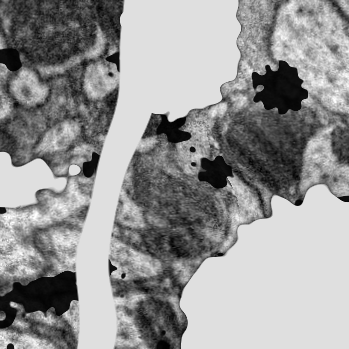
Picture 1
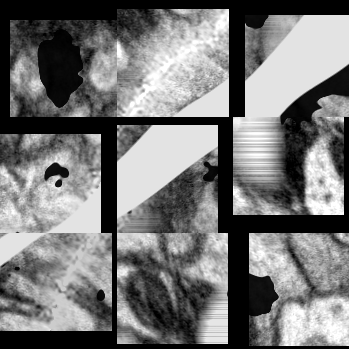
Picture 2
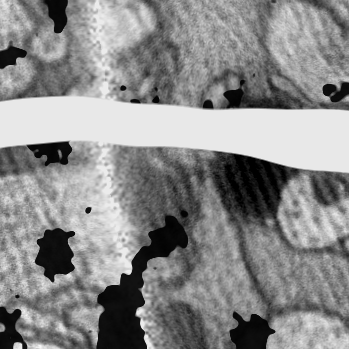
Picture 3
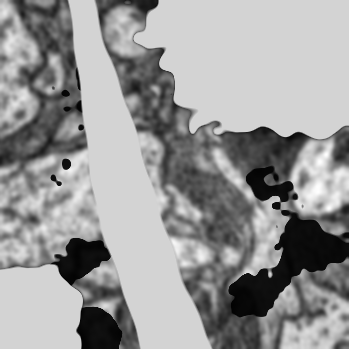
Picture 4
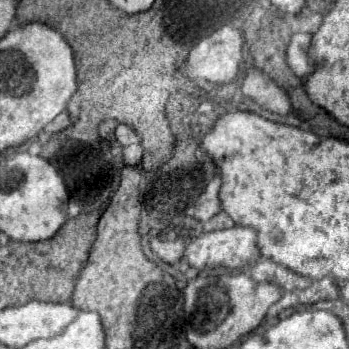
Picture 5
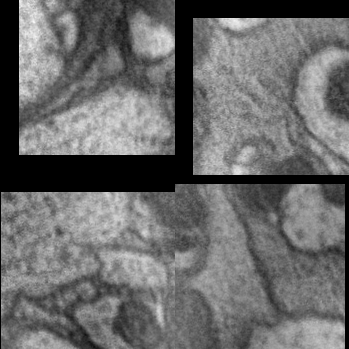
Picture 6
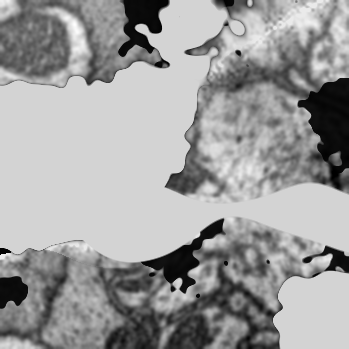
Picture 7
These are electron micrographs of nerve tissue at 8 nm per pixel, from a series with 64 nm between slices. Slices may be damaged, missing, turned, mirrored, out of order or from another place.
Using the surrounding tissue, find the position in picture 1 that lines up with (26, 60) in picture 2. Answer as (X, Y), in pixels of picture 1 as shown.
(29, 71)

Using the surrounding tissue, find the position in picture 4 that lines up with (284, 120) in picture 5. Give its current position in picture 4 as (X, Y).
(59, 143)

